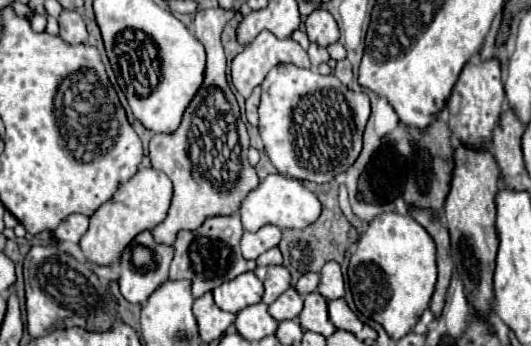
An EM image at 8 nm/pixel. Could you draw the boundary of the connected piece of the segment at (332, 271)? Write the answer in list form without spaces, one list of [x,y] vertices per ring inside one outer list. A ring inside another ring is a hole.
[[[328,262],[324,264],[322,272],[320,272],[320,284],[318,284],[318,292],[326,298],[326,300],[336,300],[344,296],[344,278],[340,272],[340,264],[338,262]]]

